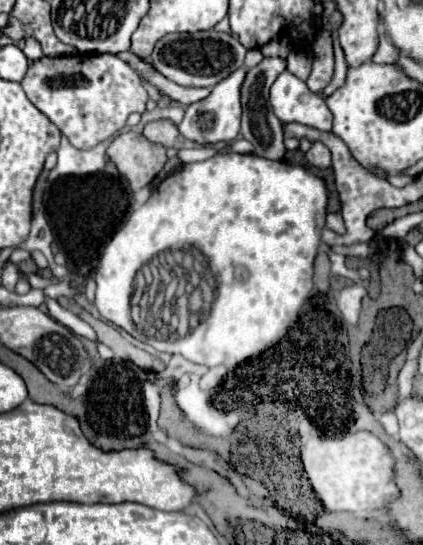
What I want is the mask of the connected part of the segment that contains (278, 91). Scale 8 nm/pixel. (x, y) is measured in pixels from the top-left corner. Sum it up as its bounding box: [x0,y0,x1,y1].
[271,70,333,132]

